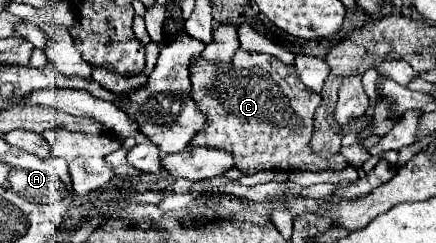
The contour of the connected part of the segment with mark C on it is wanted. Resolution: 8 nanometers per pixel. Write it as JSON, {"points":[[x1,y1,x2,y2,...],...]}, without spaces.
{"points":[[237,50,233,56,235,68,217,68,215,64,193,58,191,64,191,84,193,84,193,98,197,106,209,116,209,128,199,132,193,140,195,146,219,148,227,150,235,156,235,166,245,174,253,174,259,170,343,170,347,168,347,160,343,154,333,156,319,156,311,148,311,138,315,134,315,110,321,106,323,98,311,90,307,90,295,76,295,68,283,66,277,58,257,52]]}

